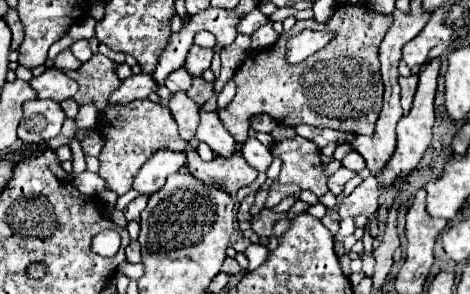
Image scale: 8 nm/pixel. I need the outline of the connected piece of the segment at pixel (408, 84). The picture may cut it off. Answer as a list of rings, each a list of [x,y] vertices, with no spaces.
[[[416,75],[400,77],[400,87],[402,87],[402,109],[404,109],[404,115],[406,115],[410,111],[410,105],[412,105],[416,87],[418,87],[418,77]]]

